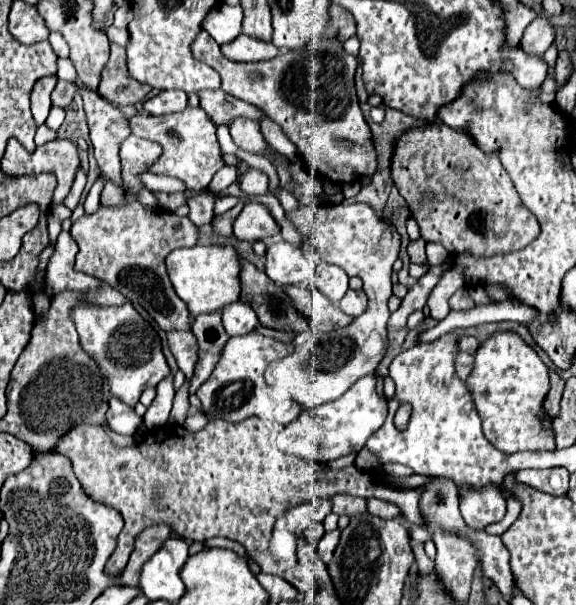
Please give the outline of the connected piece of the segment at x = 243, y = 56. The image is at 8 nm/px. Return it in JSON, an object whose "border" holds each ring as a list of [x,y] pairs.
{"border":[[[239,34],[233,42],[223,44],[221,52],[225,58],[233,62],[261,62],[271,60],[279,54],[279,50],[271,42],[261,42],[245,34]]]}

